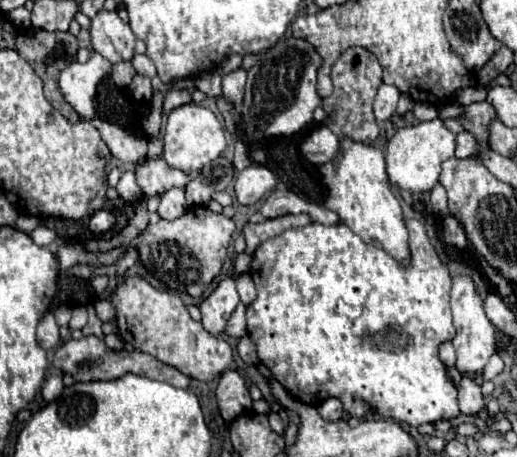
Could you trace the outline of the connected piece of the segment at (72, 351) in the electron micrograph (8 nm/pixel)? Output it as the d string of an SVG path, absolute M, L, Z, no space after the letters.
M83 336L81 340L69 340L65 344L61 344L55 352L55 360L53 364L57 368L61 368L63 372L69 372L75 380L79 382L91 382L91 380L117 380L121 376L125 376L127 372L137 374L137 376L147 376L151 380L163 380L169 384L175 384L175 388L187 388L189 386L189 378L183 376L177 368L171 368L167 364L163 364L161 360L155 360L155 356L145 354L145 352L113 352L105 346L103 340L99 340L97 336Z

